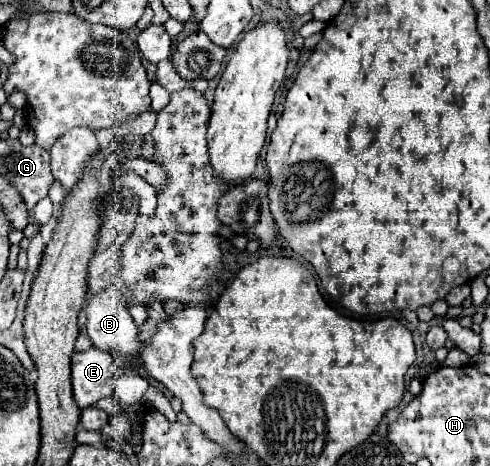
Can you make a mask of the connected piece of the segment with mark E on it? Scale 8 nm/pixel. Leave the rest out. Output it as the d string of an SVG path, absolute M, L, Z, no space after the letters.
M96 347L72 353L72 391L80 409L94 405L98 399L112 395L120 367L112 353Z

